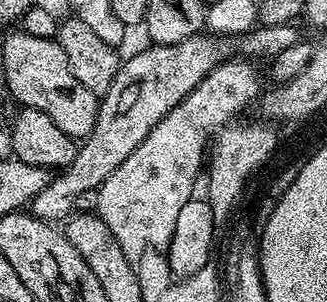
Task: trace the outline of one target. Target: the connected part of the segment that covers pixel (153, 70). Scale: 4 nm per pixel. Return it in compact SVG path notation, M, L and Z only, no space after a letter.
M280 23L255 27L249 33L241 35L207 35L205 32L195 37L184 39L175 45L151 44L150 49L142 49L130 58L123 60L118 66L118 74L112 79L108 91L101 94L98 103L98 118L92 131L79 144L76 159L61 171L55 172L54 178L39 194L29 201L28 209L35 217L51 223L62 223L76 210L76 199L84 191L99 189L140 147L140 143L176 107L204 80L214 68L235 55L246 59L266 57L272 59L280 55L288 47L296 47L296 43L304 40L304 33L294 23Z

